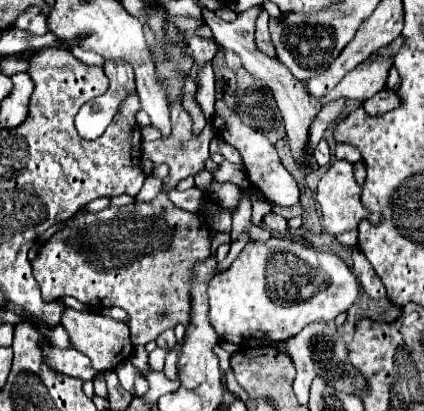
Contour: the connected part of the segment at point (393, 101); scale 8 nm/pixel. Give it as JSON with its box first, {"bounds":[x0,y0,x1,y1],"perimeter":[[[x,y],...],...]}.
{"bounds":[364,88,398,116],"perimeter":[[[384,88],[384,90],[380,90],[376,96],[372,96],[370,100],[364,102],[364,110],[366,110],[368,114],[372,114],[372,116],[374,116],[374,114],[386,114],[388,110],[394,110],[396,104],[398,104],[396,92]]]}

